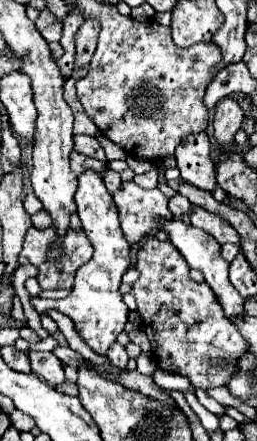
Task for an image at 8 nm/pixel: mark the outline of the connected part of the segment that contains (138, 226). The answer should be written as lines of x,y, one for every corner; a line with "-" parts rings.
123,181
113,193
119,209
121,229
129,245
139,243
153,229
159,227
161,219
171,219
167,209
167,197
159,189
143,189
133,181

